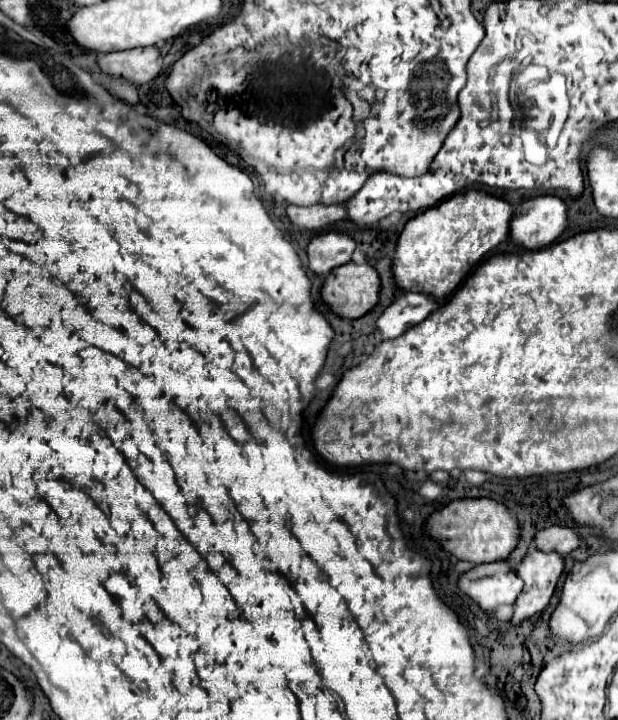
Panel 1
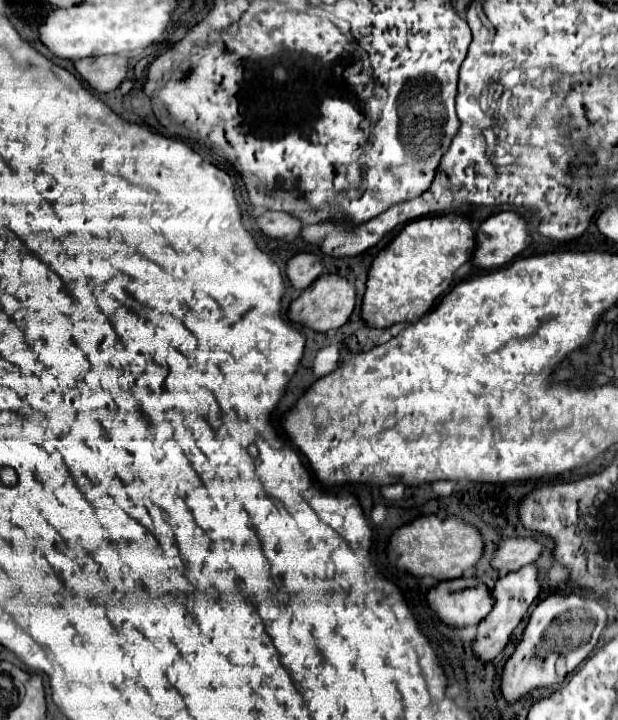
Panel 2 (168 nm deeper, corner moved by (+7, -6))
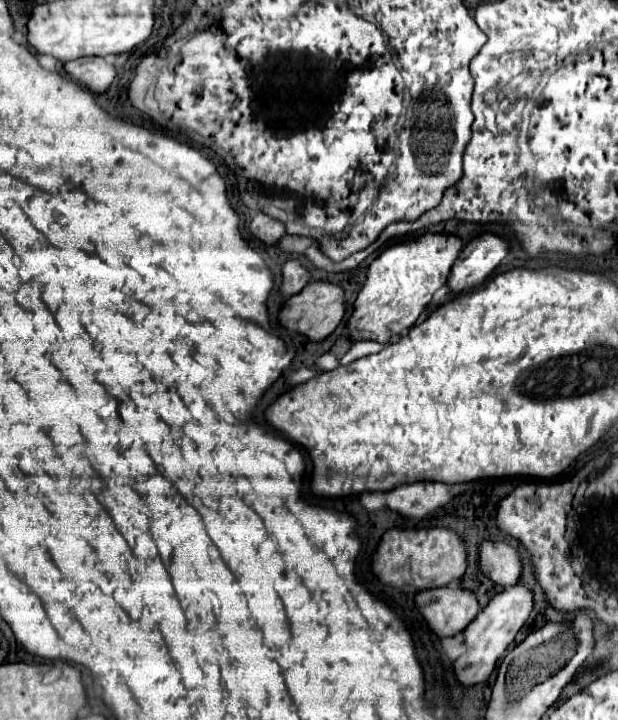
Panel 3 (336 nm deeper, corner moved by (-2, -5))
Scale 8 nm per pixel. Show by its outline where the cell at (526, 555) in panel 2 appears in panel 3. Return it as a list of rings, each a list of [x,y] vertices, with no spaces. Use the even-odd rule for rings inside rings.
[[[483,542],[479,548],[479,566],[485,576],[505,588],[517,584],[523,572],[517,548],[505,542]]]

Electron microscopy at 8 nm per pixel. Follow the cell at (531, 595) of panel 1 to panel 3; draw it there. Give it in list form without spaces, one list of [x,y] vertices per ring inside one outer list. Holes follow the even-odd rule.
[[[517,582],[515,586],[505,588],[503,592],[495,594],[491,598],[491,602],[477,614],[477,618],[463,632],[469,652],[465,652],[455,662],[457,680],[465,686],[485,682],[491,676],[491,672],[495,670],[497,660],[505,654],[507,646],[515,640],[517,632],[523,628],[531,610],[533,610],[533,590],[527,588],[523,582]]]

